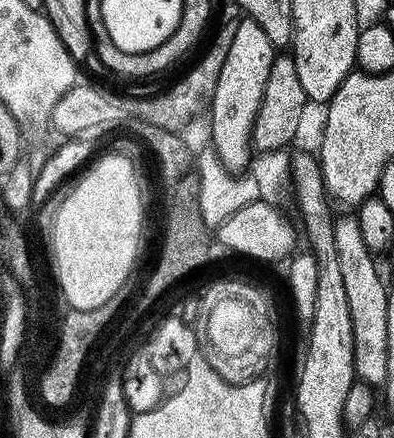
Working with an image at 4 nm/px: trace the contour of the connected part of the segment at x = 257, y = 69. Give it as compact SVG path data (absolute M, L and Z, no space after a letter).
M249 18L238 20L236 35L232 38L232 46L228 46L228 56L218 67L218 80L214 84L214 96L210 99L208 113L210 112L210 136L214 139L212 149L219 156L220 162L232 173L241 173L250 164L252 145L250 135L256 114L260 110L260 98L264 98L264 82L268 82L268 70L272 70L276 50L272 42L268 42L268 34L260 30L258 23Z

